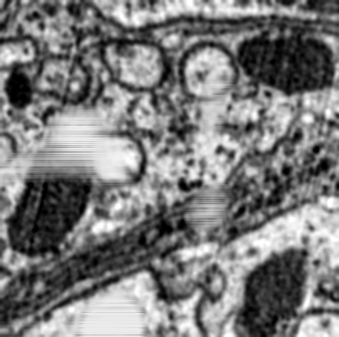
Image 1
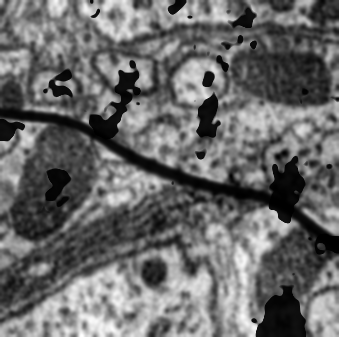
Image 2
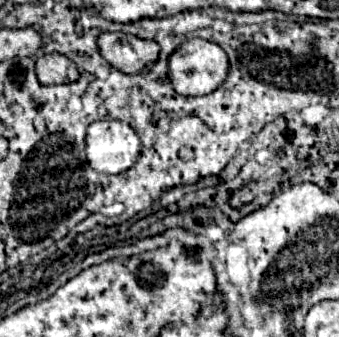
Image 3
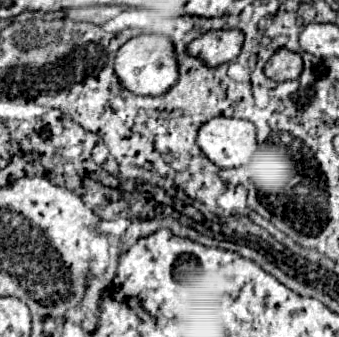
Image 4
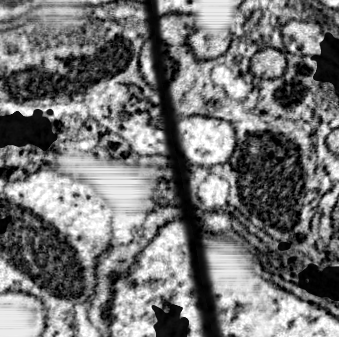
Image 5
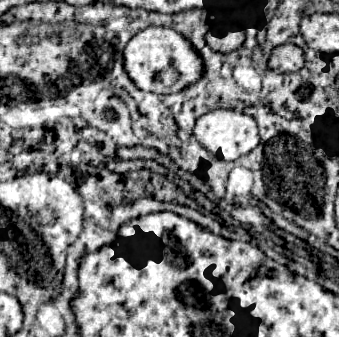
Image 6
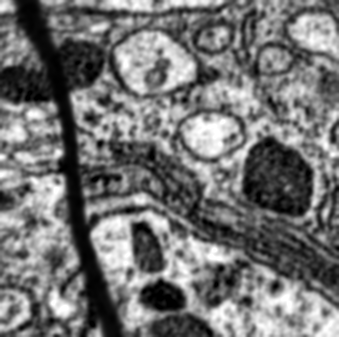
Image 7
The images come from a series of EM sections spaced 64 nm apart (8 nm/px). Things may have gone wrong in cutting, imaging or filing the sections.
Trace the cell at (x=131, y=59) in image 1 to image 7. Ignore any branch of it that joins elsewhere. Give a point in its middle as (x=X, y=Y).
(x=212, y=39)

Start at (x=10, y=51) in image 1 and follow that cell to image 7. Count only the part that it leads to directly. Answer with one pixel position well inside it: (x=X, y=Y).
(x=313, y=31)

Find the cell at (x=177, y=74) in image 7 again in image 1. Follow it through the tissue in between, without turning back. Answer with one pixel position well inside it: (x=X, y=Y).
(x=209, y=71)

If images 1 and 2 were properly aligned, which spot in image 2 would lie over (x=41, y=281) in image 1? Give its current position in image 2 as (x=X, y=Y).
(x=46, y=269)

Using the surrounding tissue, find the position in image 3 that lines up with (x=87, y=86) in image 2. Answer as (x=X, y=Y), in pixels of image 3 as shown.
(x=93, y=72)

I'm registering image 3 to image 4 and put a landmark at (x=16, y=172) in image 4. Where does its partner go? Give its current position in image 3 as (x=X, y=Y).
(x=322, y=172)

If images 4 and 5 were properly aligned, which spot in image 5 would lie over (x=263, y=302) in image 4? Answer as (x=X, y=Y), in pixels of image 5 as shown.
(x=238, y=304)

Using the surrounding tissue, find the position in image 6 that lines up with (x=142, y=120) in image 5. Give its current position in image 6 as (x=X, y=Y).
(x=126, y=121)

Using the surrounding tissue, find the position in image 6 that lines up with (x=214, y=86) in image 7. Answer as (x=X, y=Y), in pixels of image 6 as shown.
(x=227, y=83)

